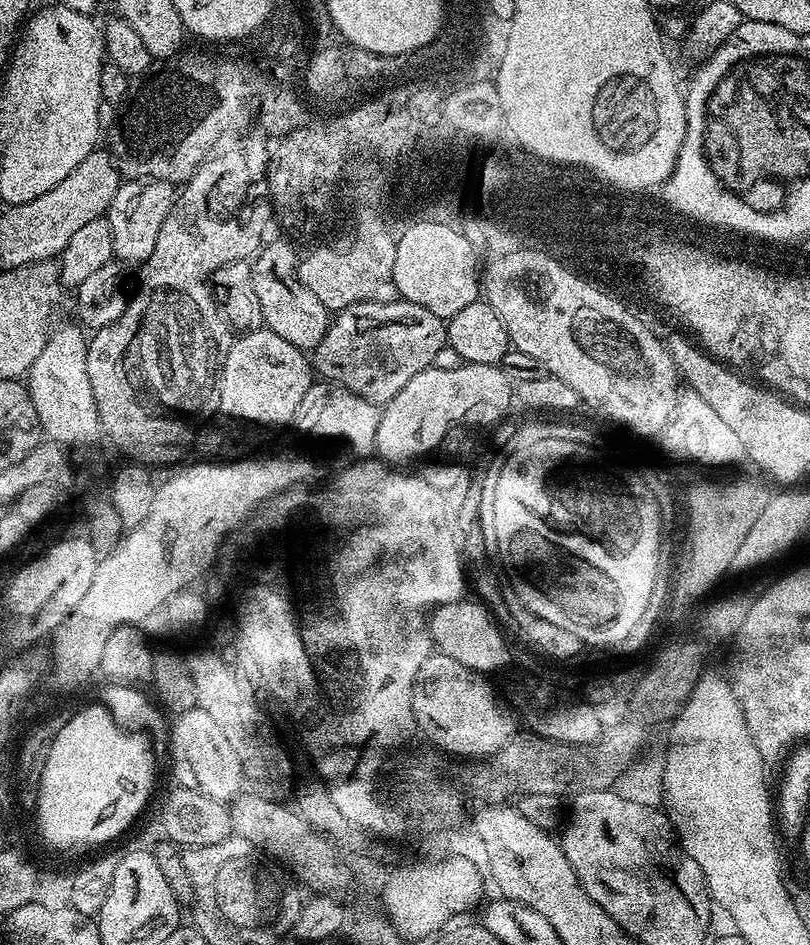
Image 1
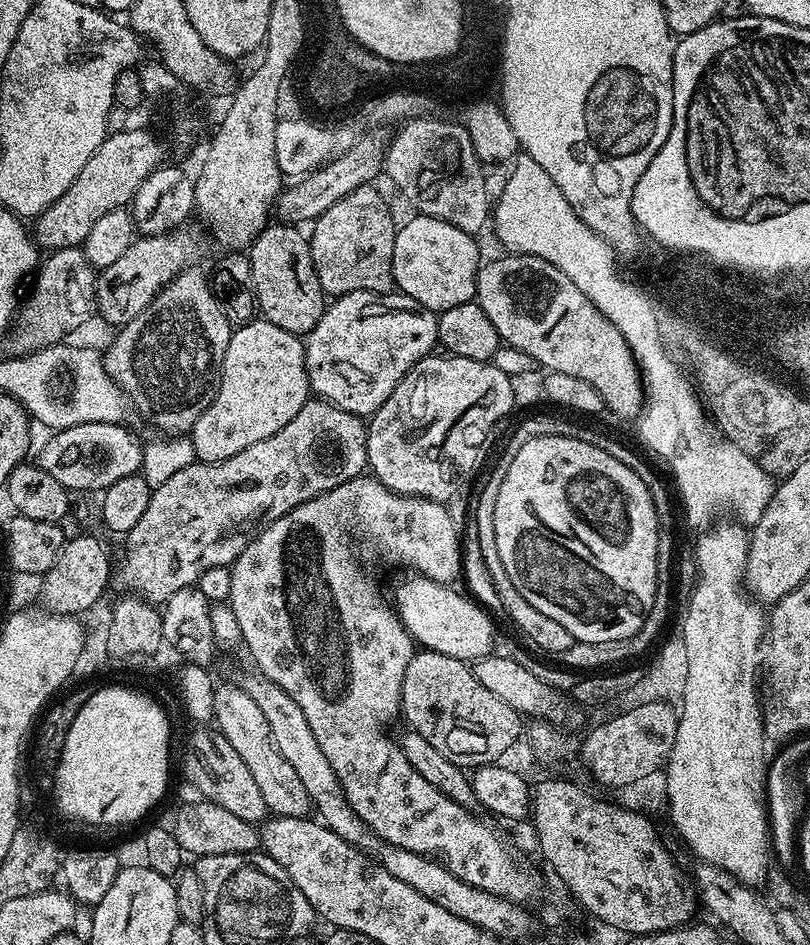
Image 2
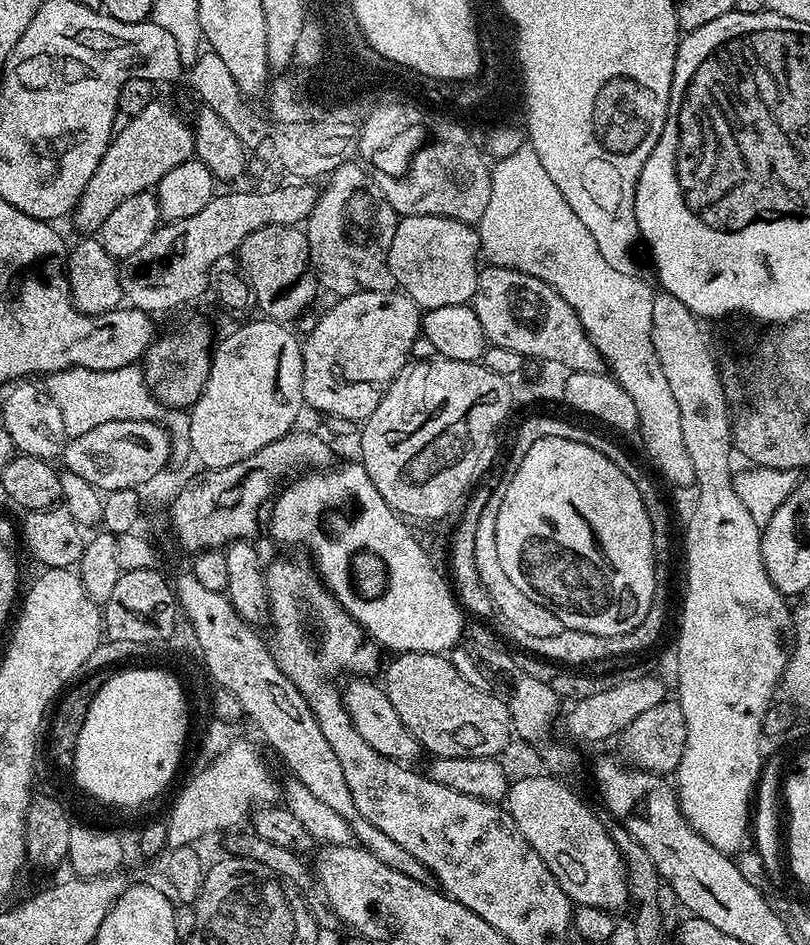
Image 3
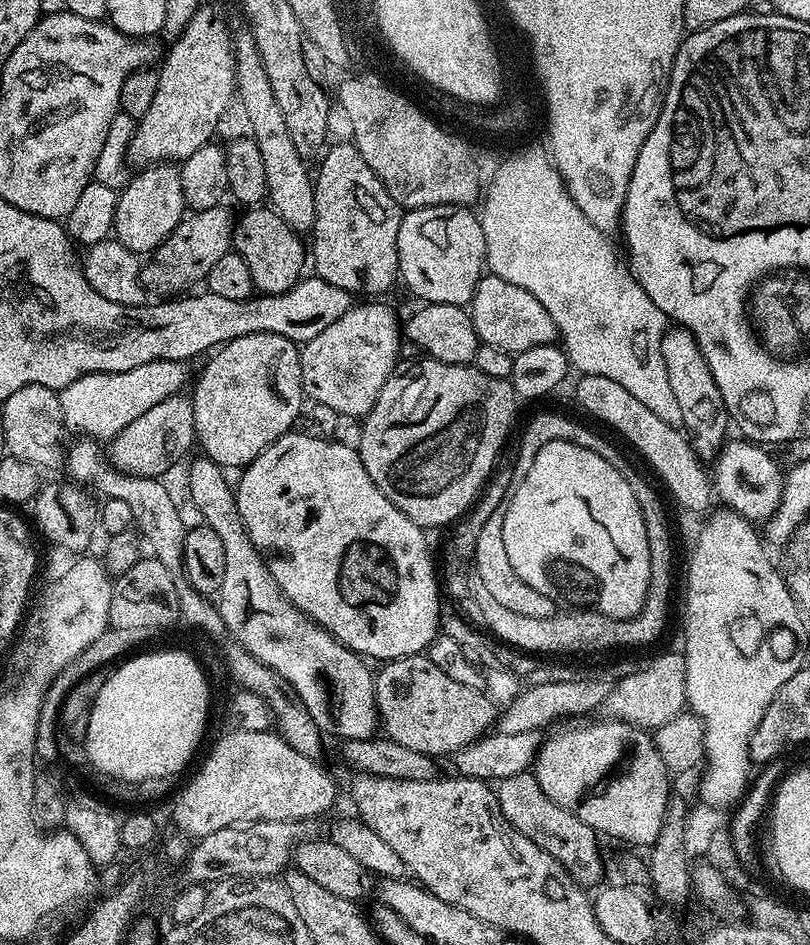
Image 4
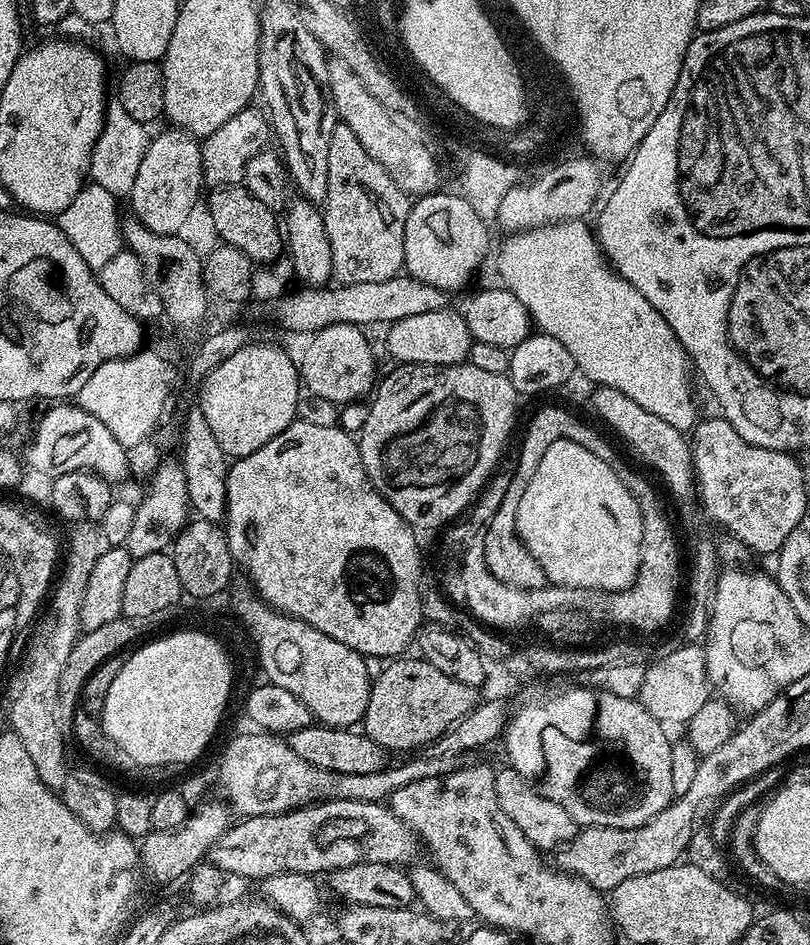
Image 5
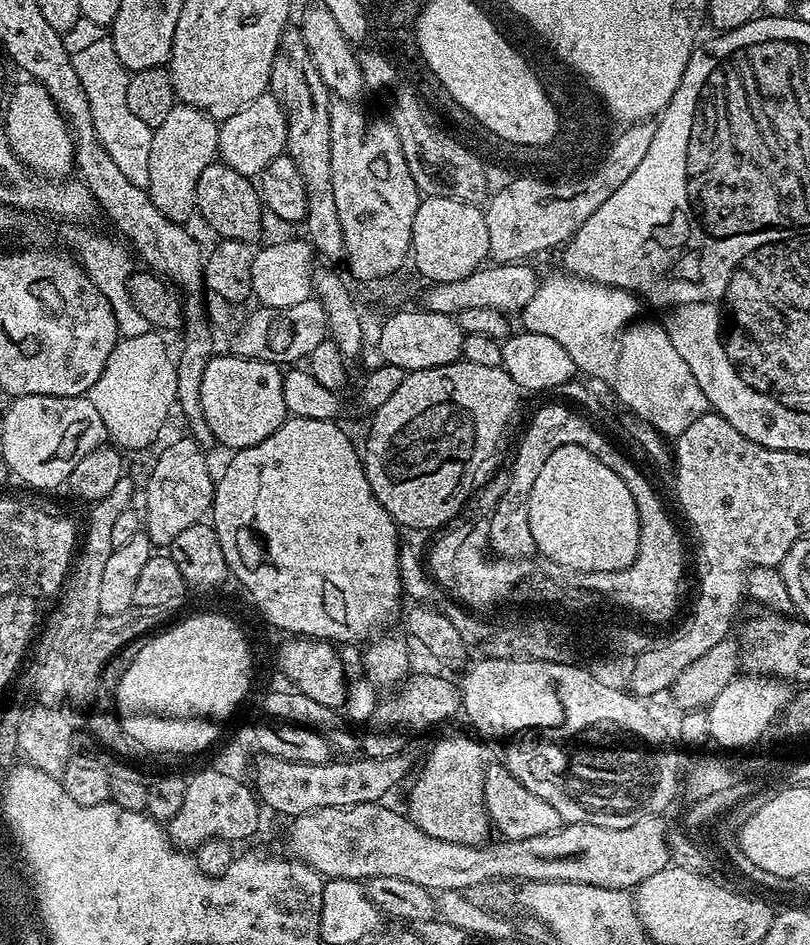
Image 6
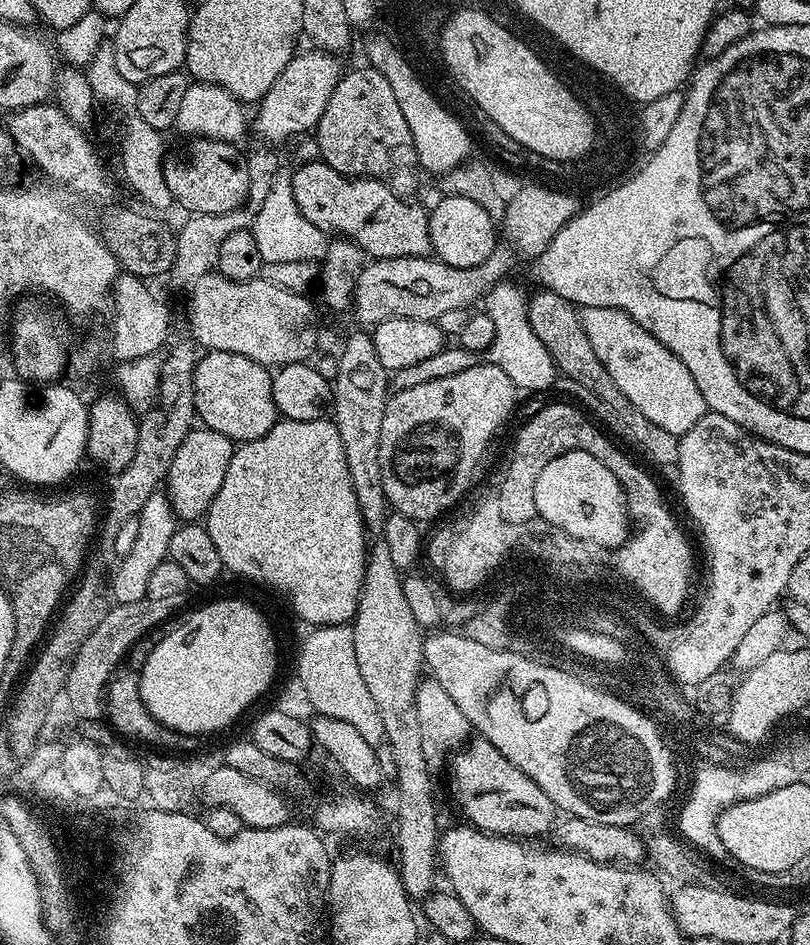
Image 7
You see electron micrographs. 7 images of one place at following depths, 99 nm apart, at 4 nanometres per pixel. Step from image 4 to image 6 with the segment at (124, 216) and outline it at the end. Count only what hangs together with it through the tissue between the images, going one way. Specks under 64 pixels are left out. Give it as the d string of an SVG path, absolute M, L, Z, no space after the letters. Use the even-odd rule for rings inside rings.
M176 103L162 122L153 131L150 146L148 197L166 214L166 218L177 222L187 221L188 215L196 212L196 191L202 170L214 163L220 147L220 124L201 108Z

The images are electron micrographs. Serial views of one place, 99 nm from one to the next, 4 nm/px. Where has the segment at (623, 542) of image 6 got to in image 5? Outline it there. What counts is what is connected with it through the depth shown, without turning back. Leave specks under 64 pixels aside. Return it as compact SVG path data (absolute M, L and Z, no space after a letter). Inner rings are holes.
M559 440L542 454L542 462L538 462L538 470L534 470L534 478L526 482L526 491L522 494L522 502L518 502L518 534L524 535L524 540L532 551L540 555L540 564L543 569L548 568L548 576L553 576L558 582L568 584L584 584L585 586L622 586L629 584L630 579L636 579L640 569L640 559L642 558L642 514L635 498L630 494L630 490L618 478L618 474L598 454L586 450L584 444L570 442L569 440Z

